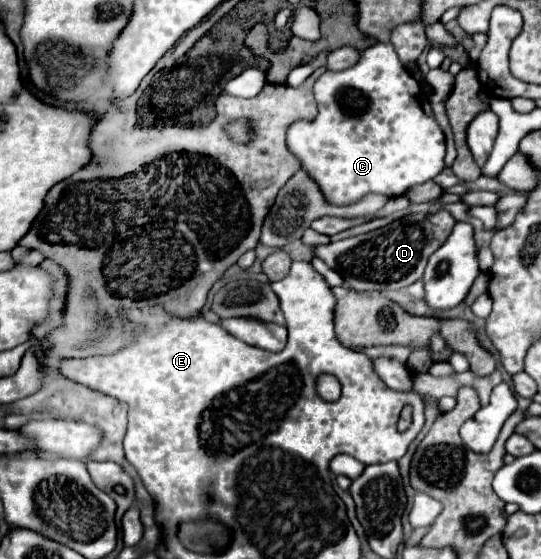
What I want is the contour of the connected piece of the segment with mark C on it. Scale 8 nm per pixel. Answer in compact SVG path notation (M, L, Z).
M376 42L374 46L366 48L364 52L360 52L360 60L342 70L342 72L324 72L316 84L314 84L314 98L316 98L316 104L318 104L318 114L314 120L298 120L294 122L290 128L288 128L288 136L286 136L286 144L292 152L292 156L296 156L300 160L300 166L302 170L306 170L310 174L310 178L318 184L320 192L326 196L326 200L334 206L346 206L346 204L354 204L358 202L362 196L366 194L382 194L382 196L388 196L388 198L394 198L394 196L402 196L408 188L416 186L416 184L424 184L426 180L432 180L436 174L442 172L444 168L444 134L440 130L440 126L436 124L434 120L434 114L432 114L432 108L430 108L430 102L428 98L424 96L422 88L420 88L420 82L416 82L412 78L412 74L400 64L398 56L396 56L396 50L392 44L384 44L384 42Z

